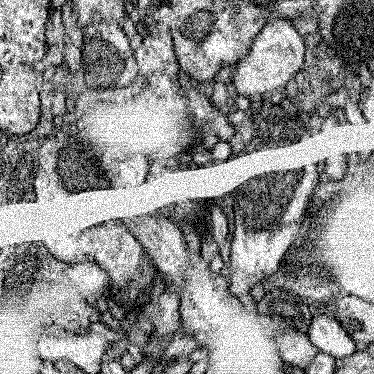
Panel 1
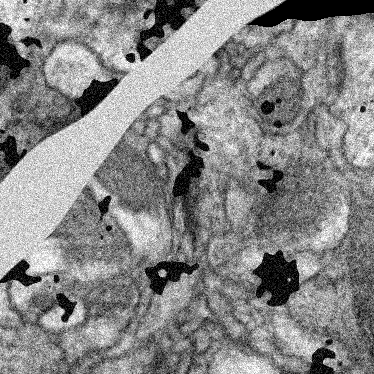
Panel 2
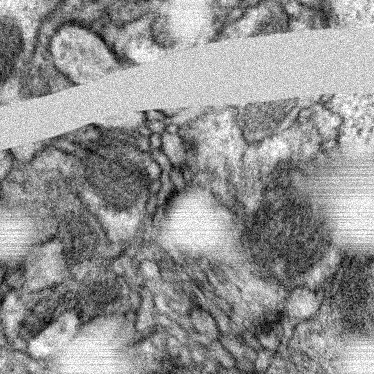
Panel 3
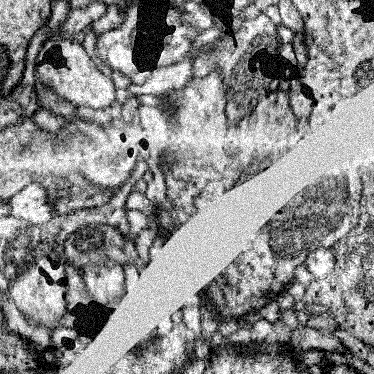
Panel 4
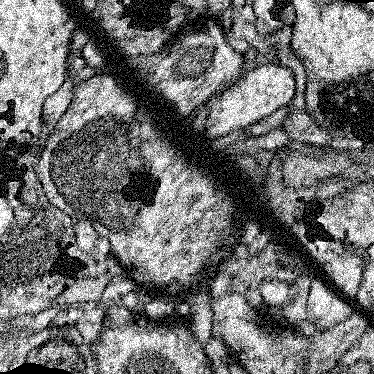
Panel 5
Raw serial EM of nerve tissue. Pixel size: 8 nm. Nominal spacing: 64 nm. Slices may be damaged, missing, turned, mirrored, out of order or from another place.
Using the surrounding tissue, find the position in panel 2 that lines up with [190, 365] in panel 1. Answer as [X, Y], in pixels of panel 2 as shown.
[190, 335]

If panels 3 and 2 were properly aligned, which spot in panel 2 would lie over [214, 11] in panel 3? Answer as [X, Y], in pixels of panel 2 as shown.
[231, 58]

